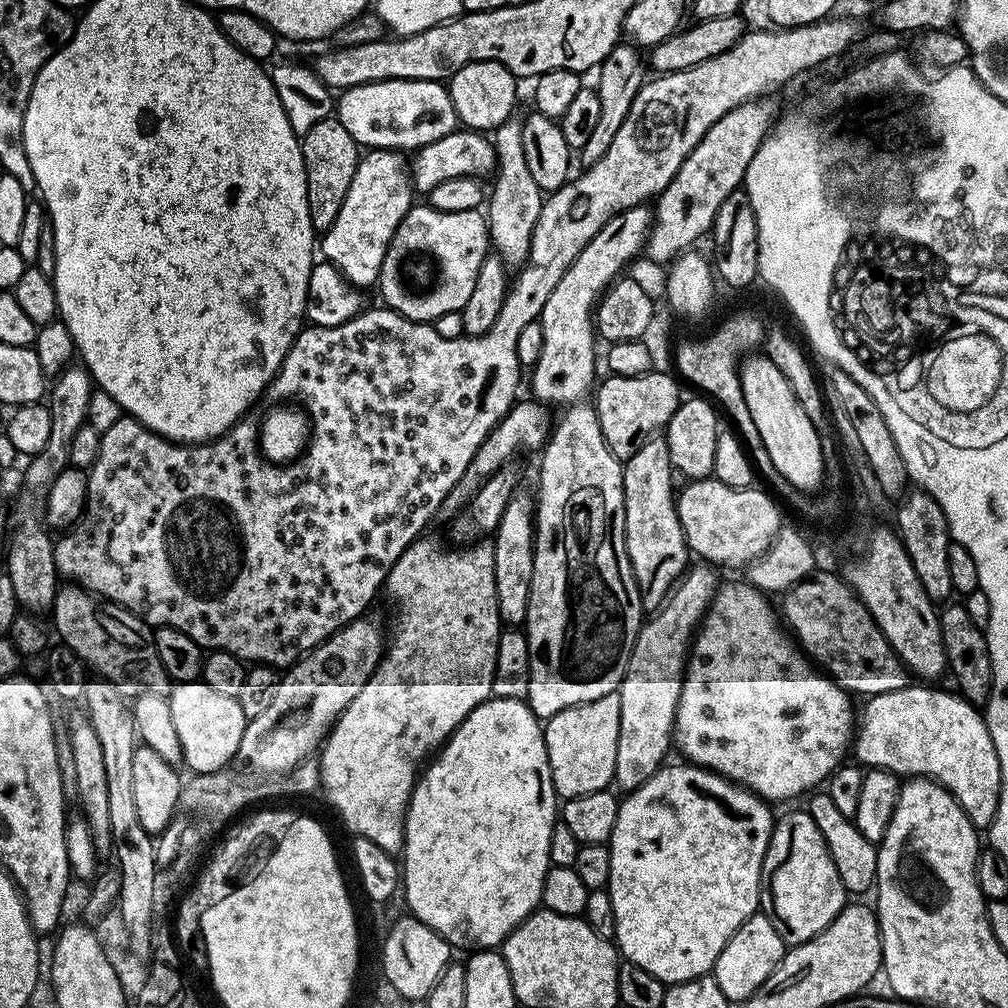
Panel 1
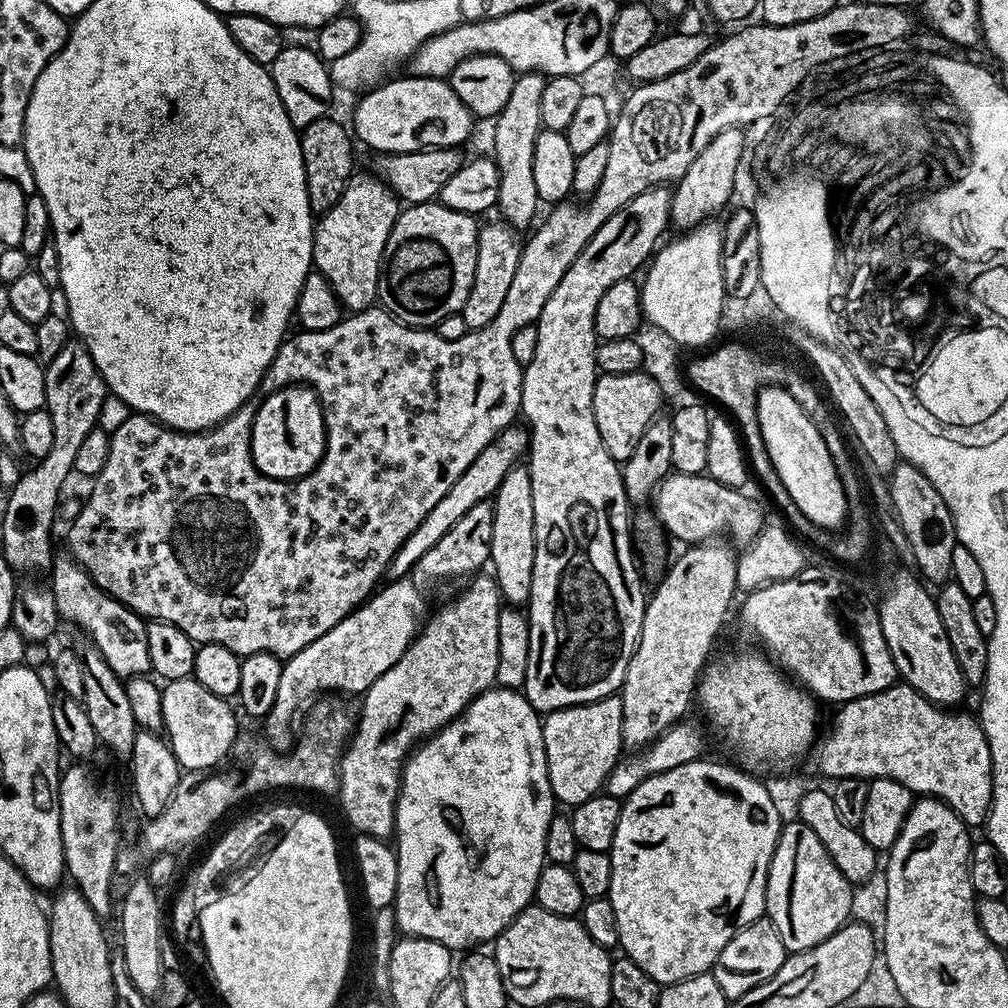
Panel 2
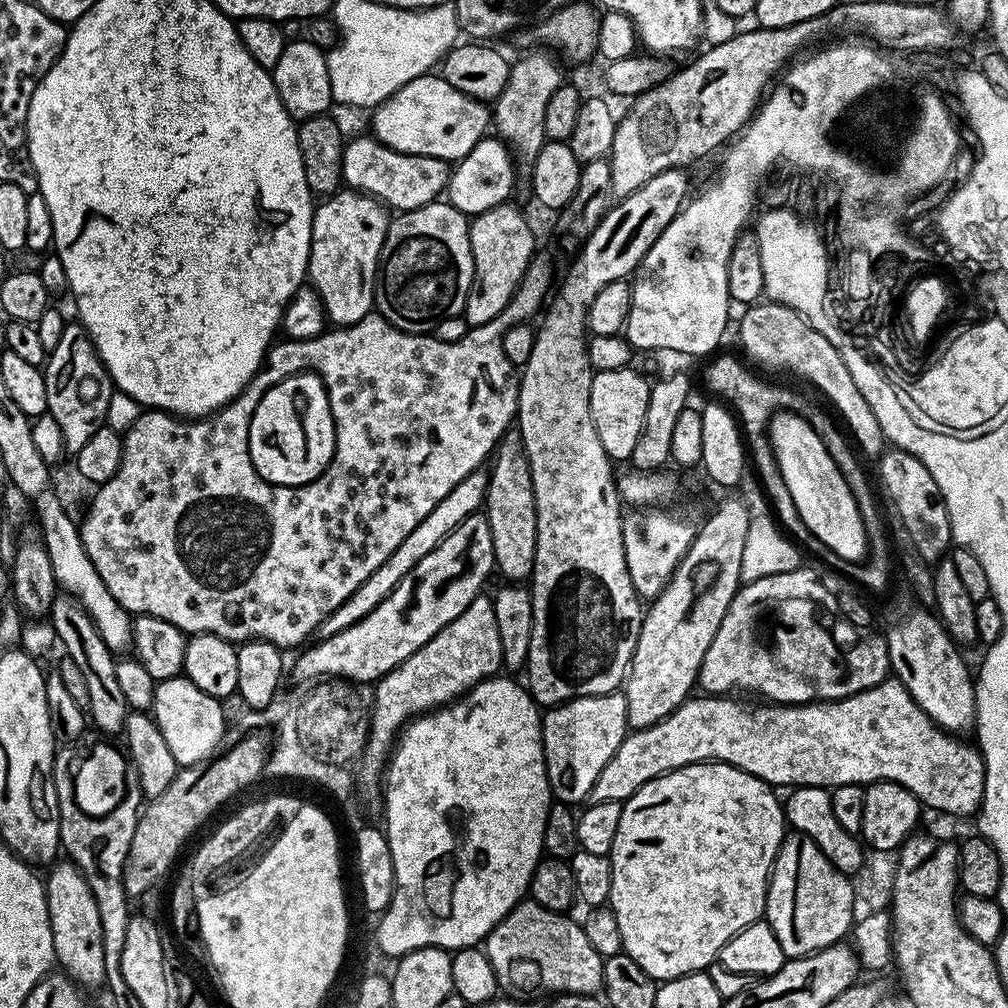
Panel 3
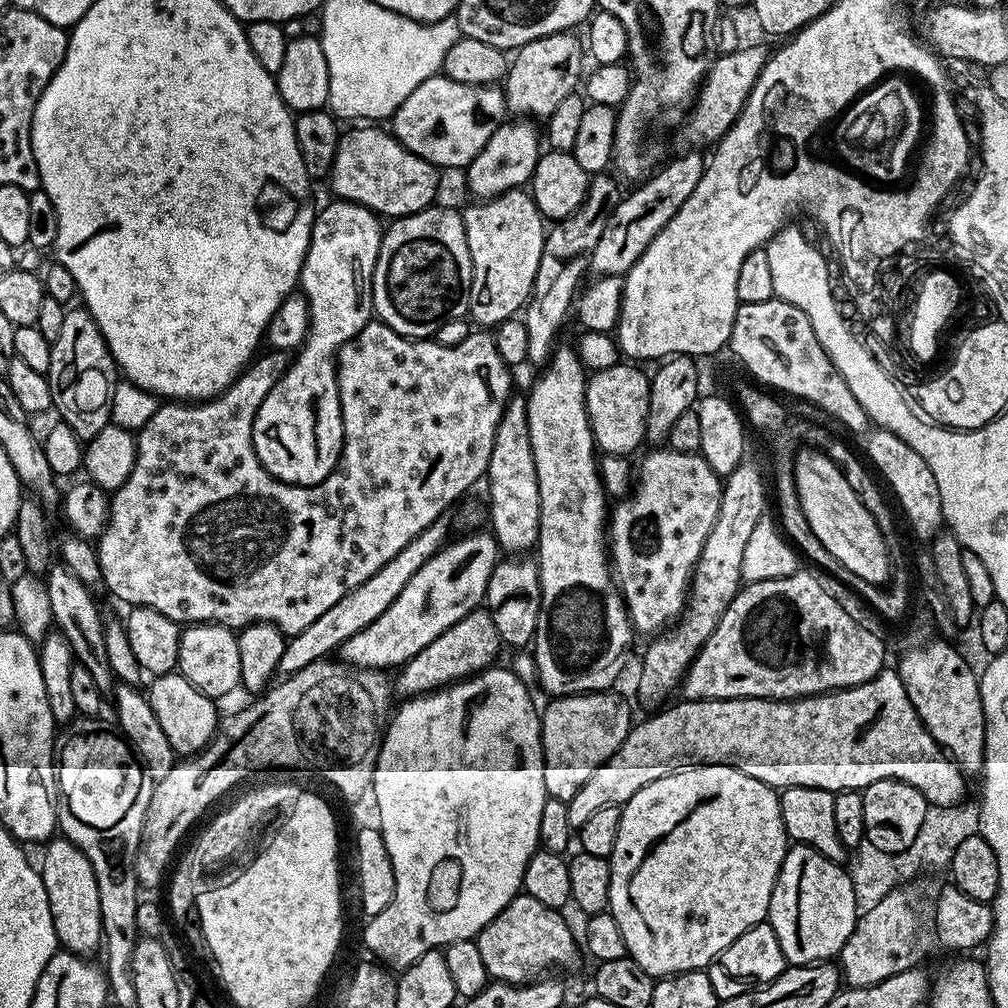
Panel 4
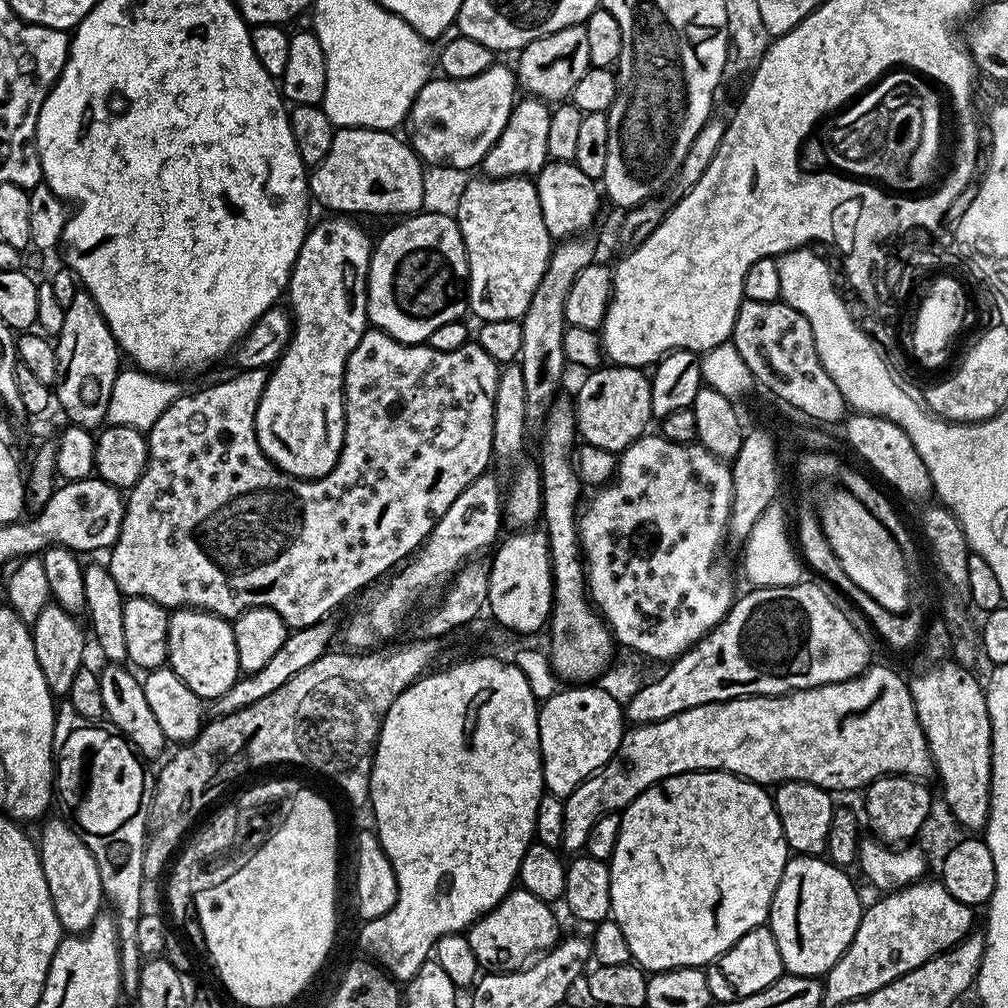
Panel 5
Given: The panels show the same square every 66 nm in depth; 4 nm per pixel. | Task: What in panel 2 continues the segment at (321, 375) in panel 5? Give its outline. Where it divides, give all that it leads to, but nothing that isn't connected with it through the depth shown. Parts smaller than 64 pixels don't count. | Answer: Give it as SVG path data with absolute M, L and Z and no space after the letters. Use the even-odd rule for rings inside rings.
M357 175L348 181L342 198L315 221L312 237L315 271L330 281L341 305L352 314L373 307L377 299L380 259L384 256L386 238L390 238L390 230L402 211L396 193L375 175L367 175ZM307 386L279 388L274 394L263 397L258 414L252 418L252 461L264 476L271 480L301 480L318 466L324 453L326 430L320 399L316 392Z

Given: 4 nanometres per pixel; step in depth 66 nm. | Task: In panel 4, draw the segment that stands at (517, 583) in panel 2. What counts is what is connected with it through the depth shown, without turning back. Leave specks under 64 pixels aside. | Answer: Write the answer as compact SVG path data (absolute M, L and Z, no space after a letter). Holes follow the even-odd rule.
M513 395L504 407L490 462L486 473L488 504L486 520L490 525L496 547L504 554L528 554L536 547L540 536L540 499L538 498L538 470L534 470L534 450L530 450L528 426L528 401L523 395Z

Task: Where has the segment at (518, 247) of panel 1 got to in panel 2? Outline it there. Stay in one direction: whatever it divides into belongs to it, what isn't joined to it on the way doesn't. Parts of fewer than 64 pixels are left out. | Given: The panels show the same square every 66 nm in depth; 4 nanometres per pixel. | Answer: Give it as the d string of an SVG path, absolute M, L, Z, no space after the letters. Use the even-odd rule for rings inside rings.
M538 72L517 75L506 106L502 106L502 110L494 117L493 124L496 125L492 128L490 156L500 171L496 208L500 212L499 219L516 230L521 230L528 223L531 225L537 219L536 211L542 207L538 186L534 186L534 142L542 130L538 105L542 103L544 81L545 77Z

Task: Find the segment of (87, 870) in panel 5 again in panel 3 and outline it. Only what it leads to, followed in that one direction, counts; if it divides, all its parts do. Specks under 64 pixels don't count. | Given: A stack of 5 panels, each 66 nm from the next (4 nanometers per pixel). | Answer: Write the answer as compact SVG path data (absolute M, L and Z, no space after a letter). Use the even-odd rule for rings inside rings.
M60 858L47 869L48 876L44 880L44 893L50 914L50 930L54 938L55 963L60 964L65 973L76 981L81 989L101 987L106 974L106 957L102 954L102 918L98 918L98 902L94 902L94 894L82 874L82 870L67 858Z

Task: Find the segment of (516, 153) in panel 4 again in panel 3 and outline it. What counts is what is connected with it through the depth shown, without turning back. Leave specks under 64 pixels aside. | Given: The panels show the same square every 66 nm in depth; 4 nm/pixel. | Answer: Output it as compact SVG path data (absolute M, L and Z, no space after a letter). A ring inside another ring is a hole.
M485 138L477 142L474 150L466 154L451 169L446 189L447 203L471 218L491 208L511 201L512 186L516 182L517 165L507 143L499 138Z

